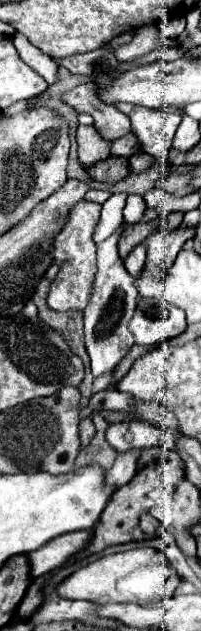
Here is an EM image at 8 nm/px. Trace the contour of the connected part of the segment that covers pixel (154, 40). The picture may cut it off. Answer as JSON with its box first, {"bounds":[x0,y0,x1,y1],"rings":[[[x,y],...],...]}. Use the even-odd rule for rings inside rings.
{"bounds":[115,25,179,61],"rings":[[[147,25],[135,33],[135,37],[129,45],[115,49],[115,57],[119,61],[133,61],[147,53],[153,53],[159,47],[169,47],[169,45],[177,45],[177,43],[179,43],[179,39],[163,39],[157,25]]]}

